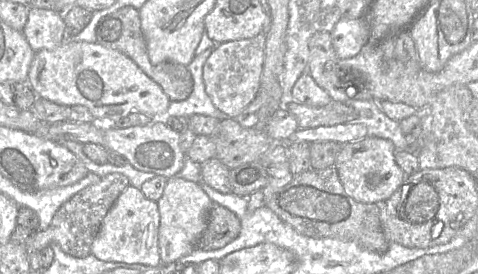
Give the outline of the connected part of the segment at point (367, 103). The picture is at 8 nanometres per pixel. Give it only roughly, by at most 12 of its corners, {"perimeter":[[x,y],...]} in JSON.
{"perimeter":[[350,99],[357,113],[351,122],[366,126],[368,136],[390,140],[396,150],[407,143],[399,121],[374,100]]}

